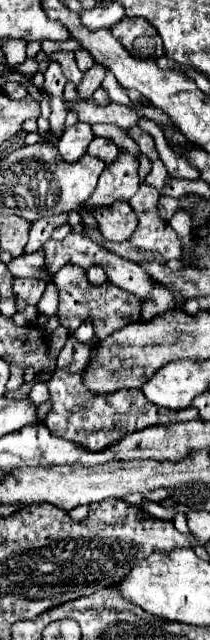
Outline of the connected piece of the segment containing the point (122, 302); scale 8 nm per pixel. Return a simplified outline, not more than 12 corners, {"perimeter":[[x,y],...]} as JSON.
{"perimeter":[[80,266],[52,280],[60,324],[92,320],[104,340],[140,318],[138,296],[110,282],[92,286]]}

